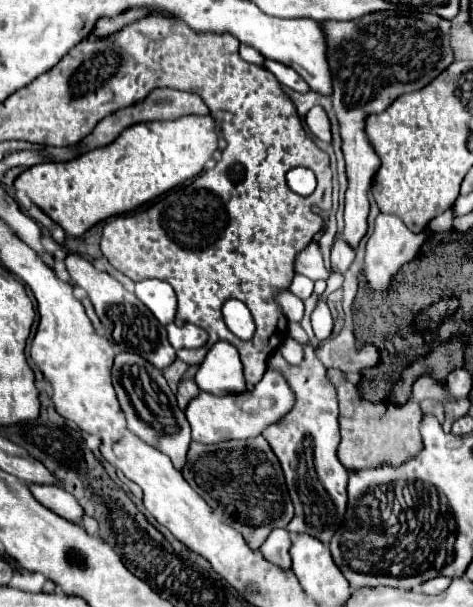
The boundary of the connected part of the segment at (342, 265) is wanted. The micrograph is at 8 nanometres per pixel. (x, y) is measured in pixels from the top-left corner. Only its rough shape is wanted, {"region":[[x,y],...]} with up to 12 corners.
{"region":[[344,239],[332,247],[332,271],[344,273],[354,249]]}

